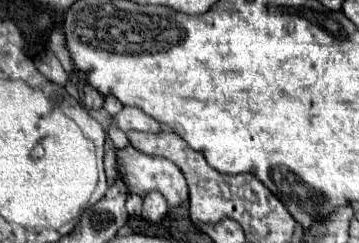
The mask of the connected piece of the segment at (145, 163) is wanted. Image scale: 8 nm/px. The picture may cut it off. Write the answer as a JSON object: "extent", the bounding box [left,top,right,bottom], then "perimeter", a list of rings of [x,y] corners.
{"extent":[116,145,188,205],"perimeter":[[[132,145],[116,149],[118,171],[130,193],[144,197],[148,191],[160,191],[168,205],[180,205],[188,199],[188,185],[182,171],[164,157],[152,157],[136,151]]]}

